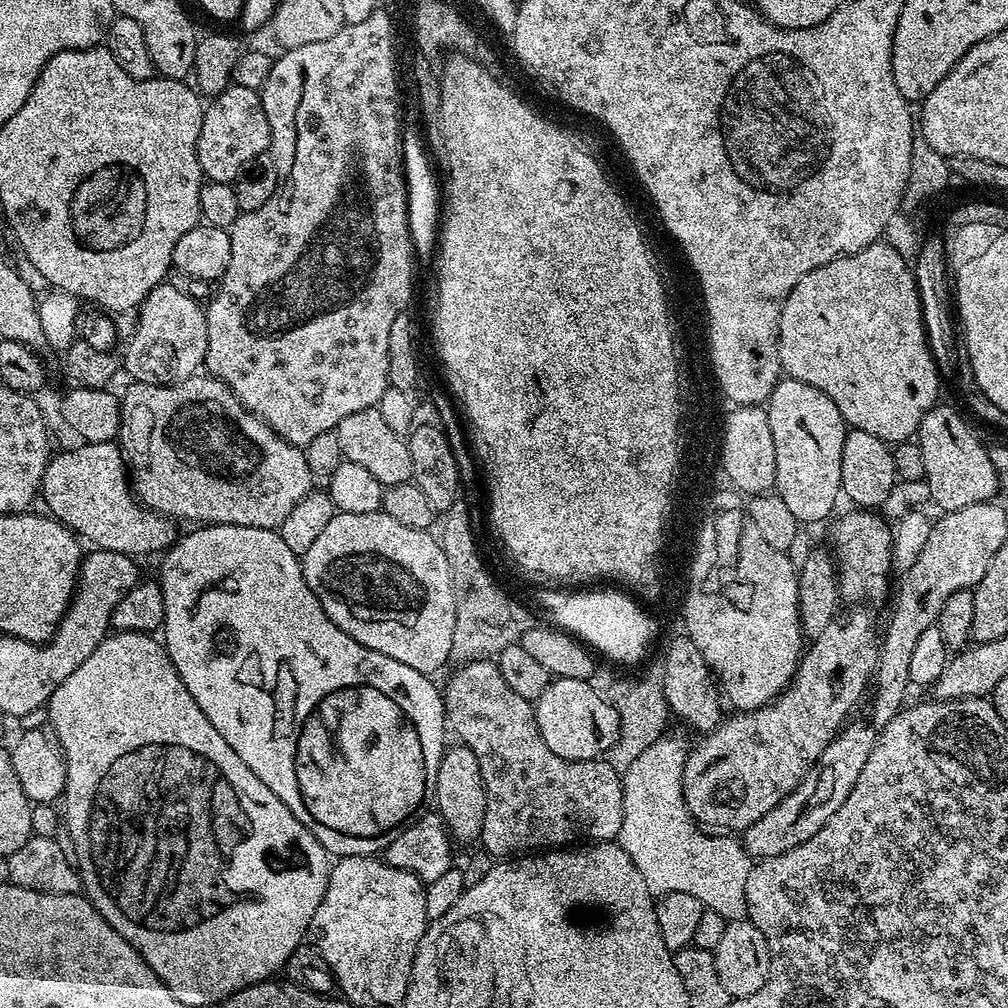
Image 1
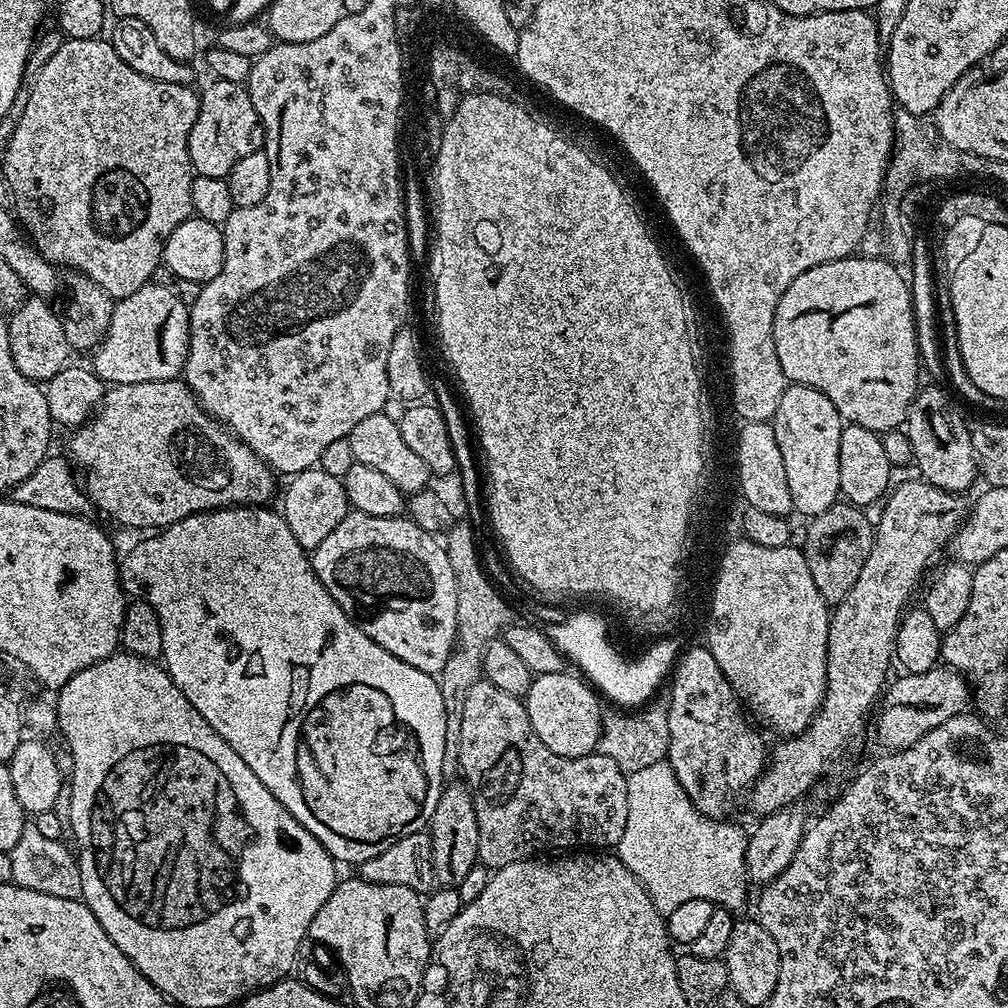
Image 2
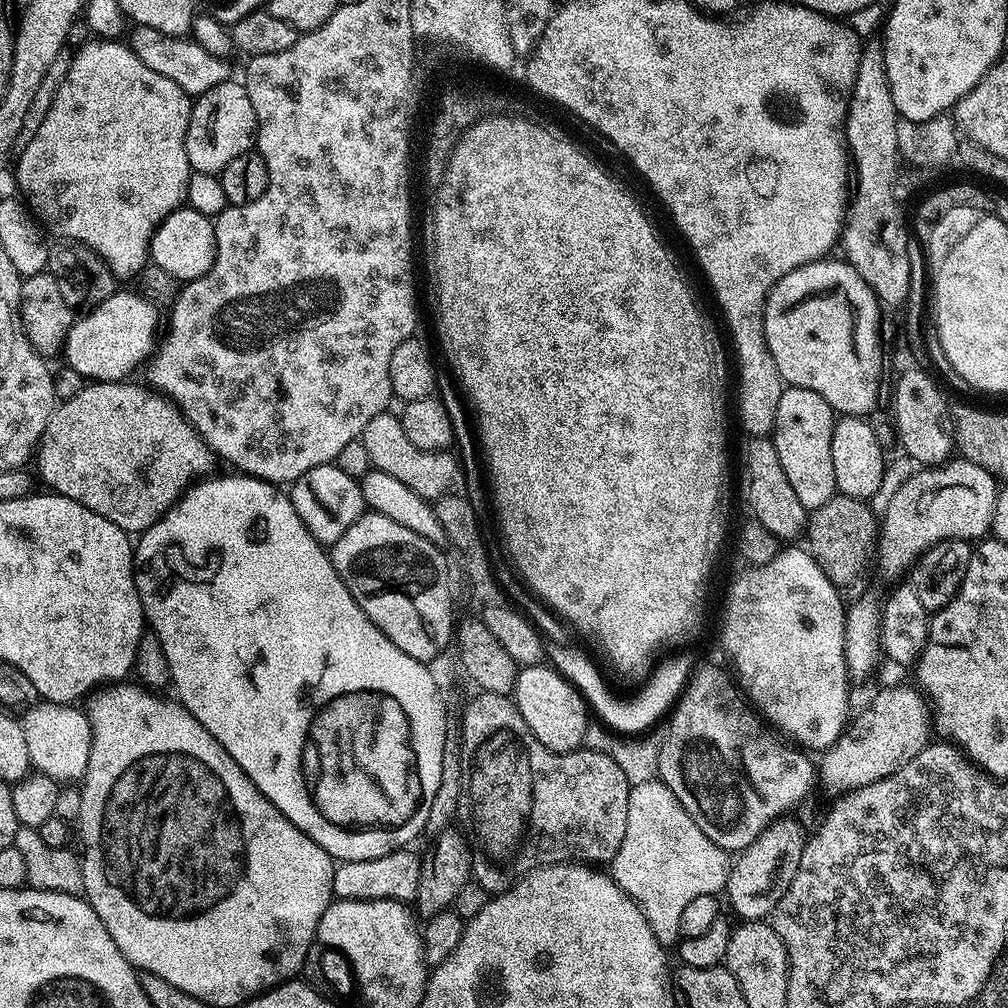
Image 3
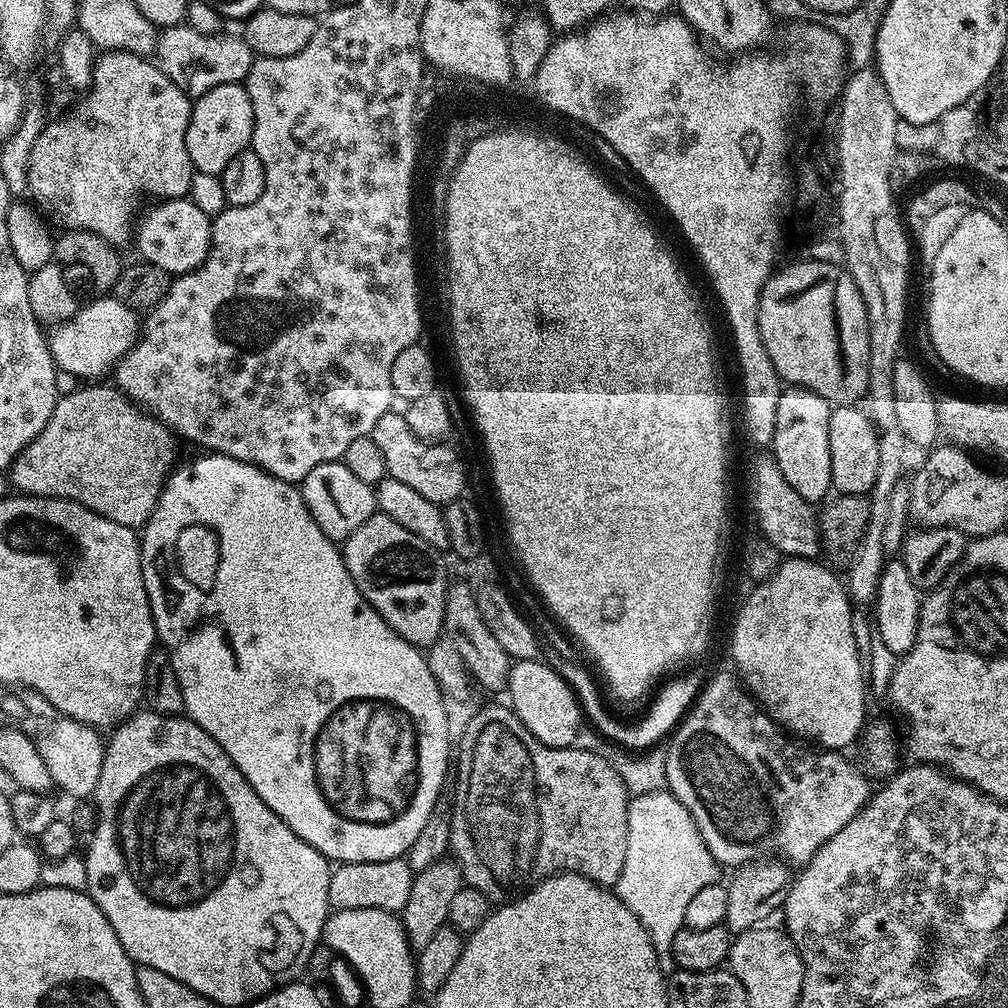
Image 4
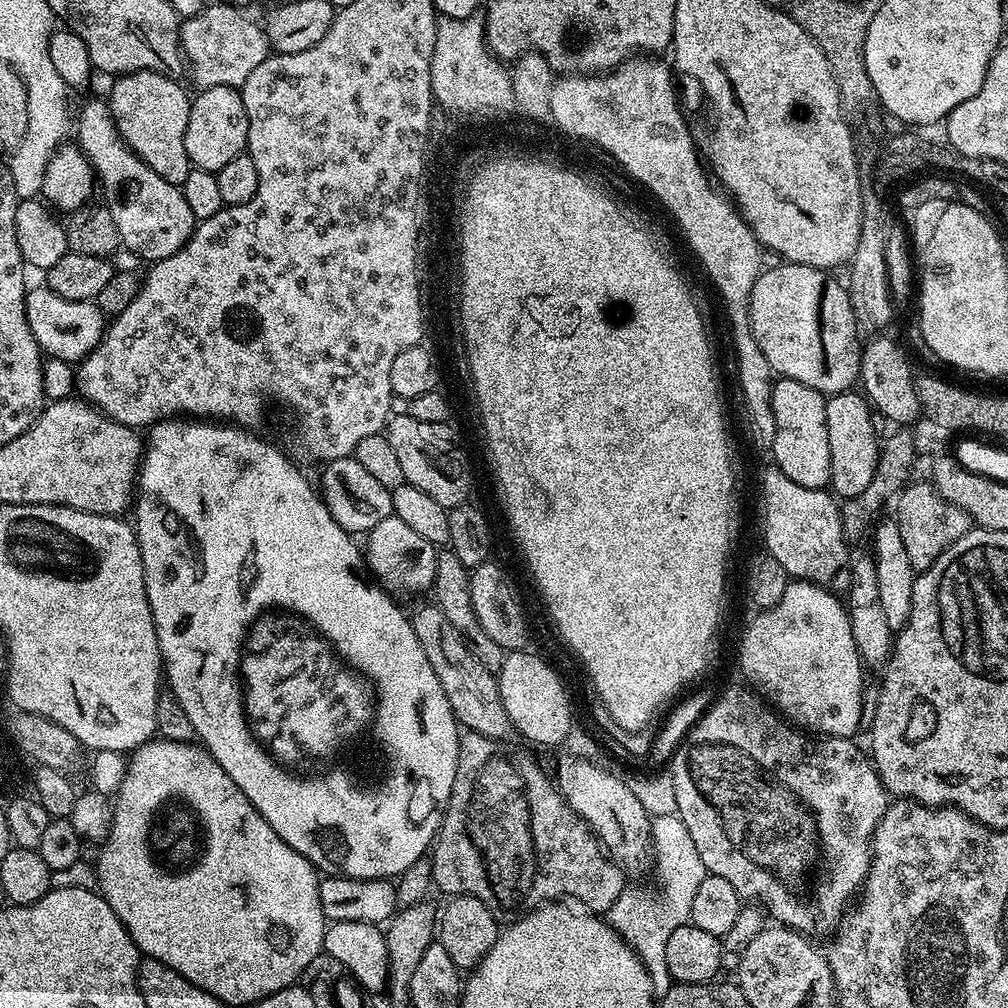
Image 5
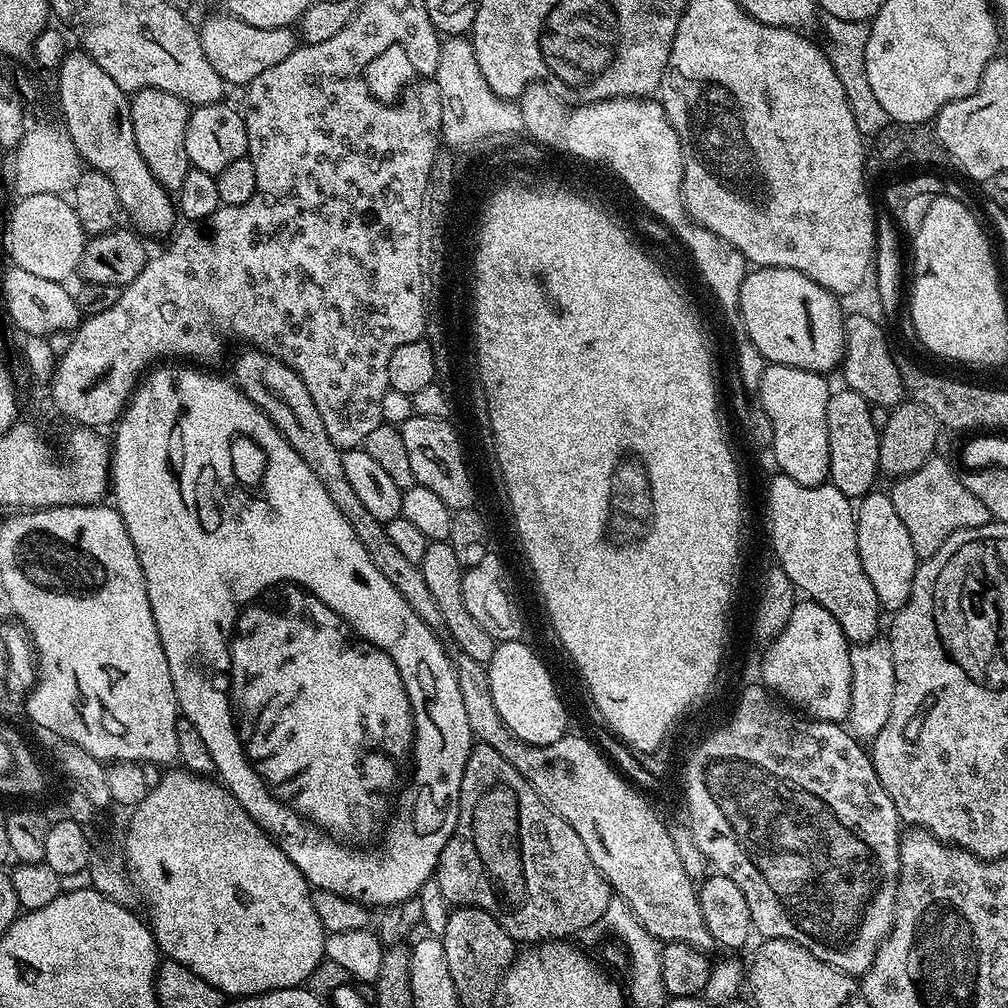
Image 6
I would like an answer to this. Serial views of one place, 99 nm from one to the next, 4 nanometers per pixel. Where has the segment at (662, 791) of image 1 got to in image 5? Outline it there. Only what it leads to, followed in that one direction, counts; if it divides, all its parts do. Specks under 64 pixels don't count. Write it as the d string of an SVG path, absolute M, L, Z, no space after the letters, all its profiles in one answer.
M679 815L658 816L652 820L652 856L654 872L660 879L660 896L651 896L640 888L625 887L623 894L610 906L606 919L618 935L638 954L646 974L650 976L652 991L657 997L664 996L673 986L670 966L666 966L666 941L678 926L689 923L694 906L694 893L702 886L704 863L698 858L694 838L681 822Z

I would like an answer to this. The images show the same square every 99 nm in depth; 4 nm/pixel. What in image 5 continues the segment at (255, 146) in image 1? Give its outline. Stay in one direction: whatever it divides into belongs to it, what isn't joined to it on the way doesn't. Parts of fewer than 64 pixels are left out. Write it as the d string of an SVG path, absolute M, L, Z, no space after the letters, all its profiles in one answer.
M214 86L195 93L190 106L190 118L186 122L186 154L192 167L201 168L207 172L217 172L226 166L233 158L245 155L248 147L248 119L246 118L246 106L242 102L239 91L230 86Z

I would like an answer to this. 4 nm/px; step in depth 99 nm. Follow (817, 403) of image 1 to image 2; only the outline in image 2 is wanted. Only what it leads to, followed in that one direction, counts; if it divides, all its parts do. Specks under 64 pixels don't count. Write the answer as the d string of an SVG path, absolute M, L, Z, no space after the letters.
M789 383L770 423L774 438L778 438L778 450L782 450L793 509L801 512L804 518L822 514L837 503L840 496L838 442L842 442L845 421L840 419L838 410L834 410L834 402L830 402L826 394L805 384Z

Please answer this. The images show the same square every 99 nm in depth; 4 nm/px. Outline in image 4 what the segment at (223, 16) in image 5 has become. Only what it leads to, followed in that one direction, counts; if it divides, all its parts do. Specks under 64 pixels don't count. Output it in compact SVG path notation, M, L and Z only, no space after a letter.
M187 22L163 29L156 37L155 63L189 98L206 94L214 86L241 83L248 76L254 53L246 46L243 35L224 35L199 33Z

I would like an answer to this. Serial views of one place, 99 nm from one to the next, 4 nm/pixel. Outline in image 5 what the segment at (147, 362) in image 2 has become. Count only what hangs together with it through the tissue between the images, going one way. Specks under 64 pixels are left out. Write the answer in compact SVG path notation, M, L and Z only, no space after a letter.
M47 286L27 289L24 297L26 322L30 322L30 334L38 342L41 353L53 360L79 362L100 345L106 331L106 317L91 300L67 300Z

